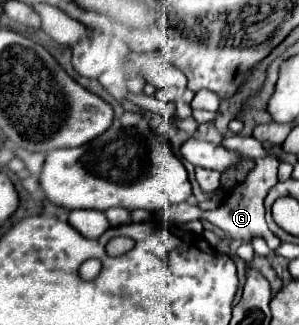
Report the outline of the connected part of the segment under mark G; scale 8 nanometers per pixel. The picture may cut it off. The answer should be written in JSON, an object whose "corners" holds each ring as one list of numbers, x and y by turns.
{"corners":[[269,156,269,158,255,158,255,168,245,176,245,180,241,184,237,184,235,188,231,188,231,198,227,202,221,202,221,206,217,206,215,210,209,212,201,212,201,216,205,220,209,220,211,224,219,226,227,238,219,240,217,250,219,252,227,252,229,254,229,246,233,240,239,242,251,242,253,238,263,238,267,242,267,246,271,250,277,250,281,246,281,240,269,230,267,222,265,222,265,196,269,192,269,188,277,182,277,158]]}

